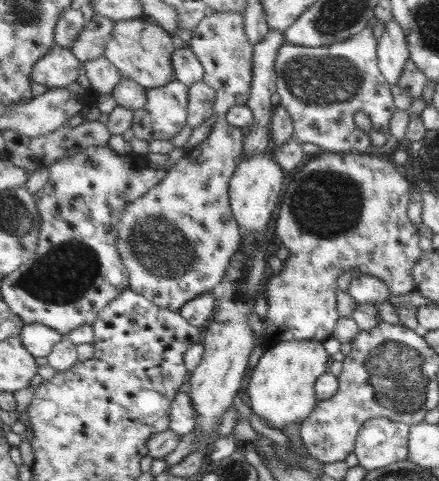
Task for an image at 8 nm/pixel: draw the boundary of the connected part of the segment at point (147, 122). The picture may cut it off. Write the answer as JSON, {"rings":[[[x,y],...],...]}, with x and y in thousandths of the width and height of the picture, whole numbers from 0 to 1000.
{"rings":[[[399,168],[367,183],[335,185],[335,216],[305,231],[301,274],[312,287],[330,291],[390,291],[403,283],[428,258],[428,216],[433,183],[412,170]]]}

